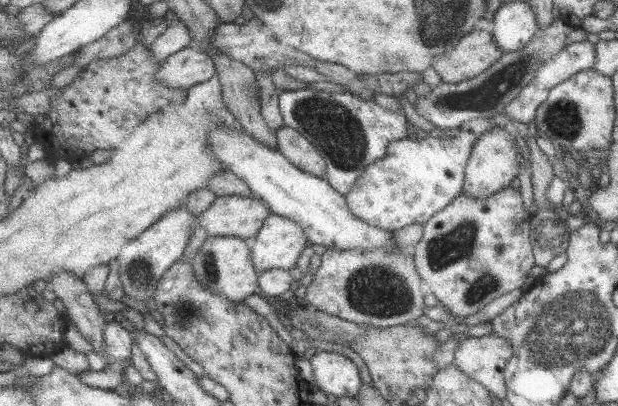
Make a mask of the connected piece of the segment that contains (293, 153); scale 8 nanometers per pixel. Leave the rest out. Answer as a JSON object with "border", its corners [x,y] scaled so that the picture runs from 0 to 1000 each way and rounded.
{"border":[[[455,310],[447,333],[451,374],[476,409],[511,436],[526,438],[528,401],[523,401],[523,387],[489,330],[471,313]]]}

